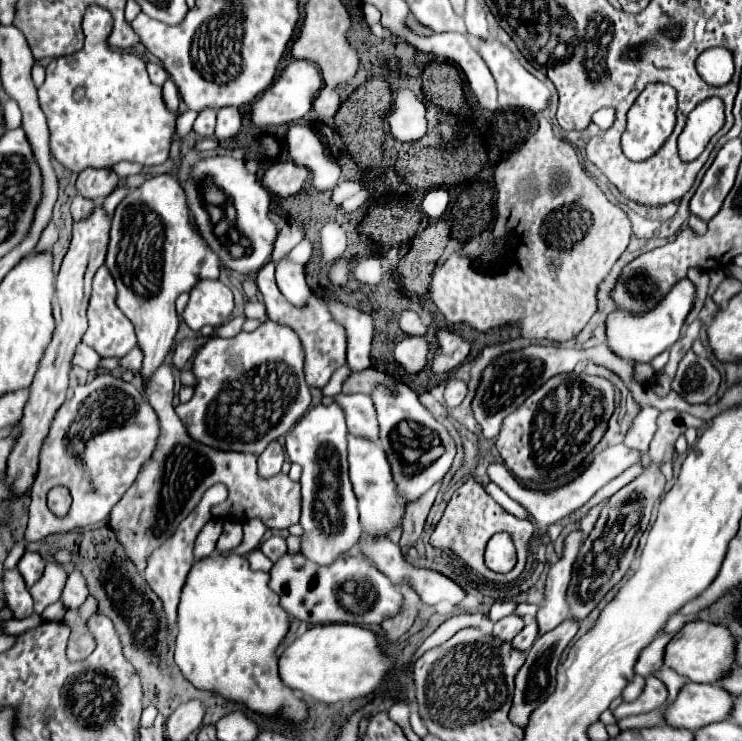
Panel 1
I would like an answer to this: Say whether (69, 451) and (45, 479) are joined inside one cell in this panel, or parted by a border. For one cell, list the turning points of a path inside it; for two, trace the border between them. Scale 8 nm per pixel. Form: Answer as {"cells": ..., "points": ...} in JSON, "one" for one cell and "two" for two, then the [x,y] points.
{"cells":"one","points":[[57,464]]}

